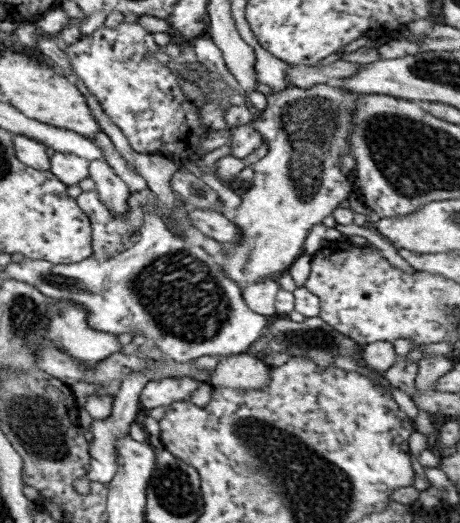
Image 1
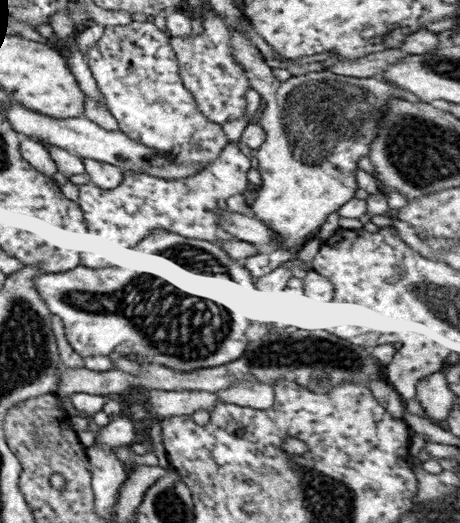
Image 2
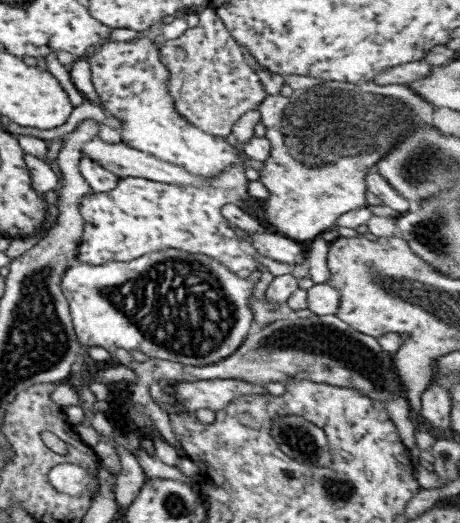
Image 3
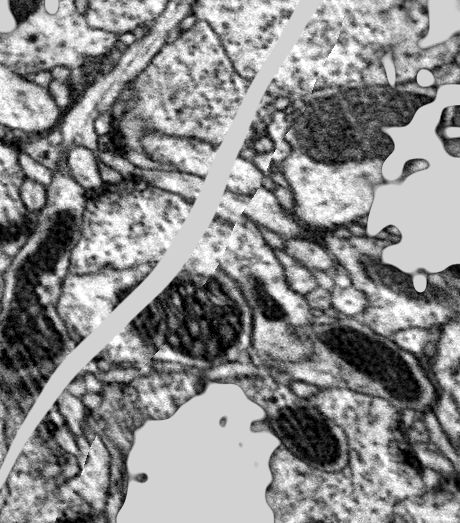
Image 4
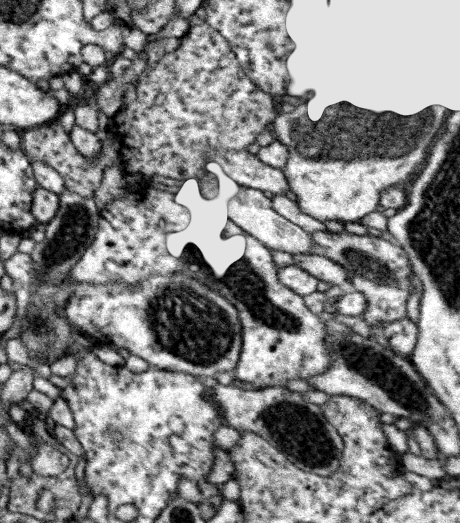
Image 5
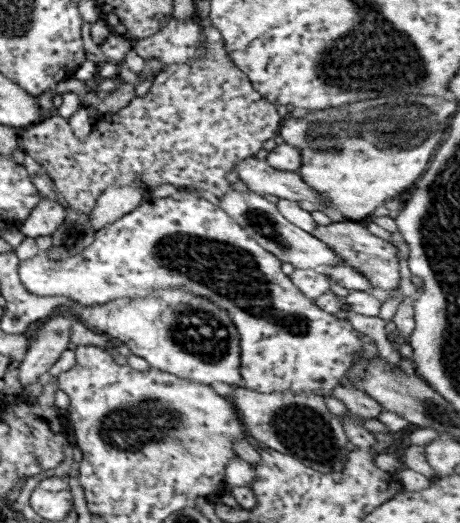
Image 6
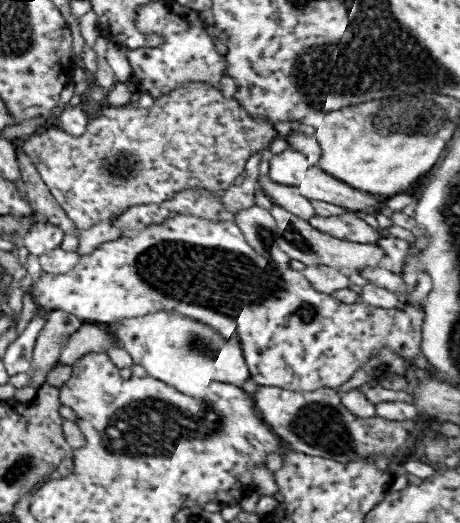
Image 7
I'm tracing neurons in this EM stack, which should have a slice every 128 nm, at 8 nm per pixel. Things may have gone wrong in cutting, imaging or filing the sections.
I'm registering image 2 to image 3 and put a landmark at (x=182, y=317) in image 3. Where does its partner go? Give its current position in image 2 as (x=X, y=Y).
(x=179, y=325)

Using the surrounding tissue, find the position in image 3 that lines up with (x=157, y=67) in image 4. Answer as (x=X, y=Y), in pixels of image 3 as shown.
(x=165, y=63)

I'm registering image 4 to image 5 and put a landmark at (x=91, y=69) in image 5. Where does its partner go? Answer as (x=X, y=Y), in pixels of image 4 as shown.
(x=84, y=73)

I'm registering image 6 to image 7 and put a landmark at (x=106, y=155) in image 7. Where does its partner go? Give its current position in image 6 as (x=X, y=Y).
(x=110, y=146)

